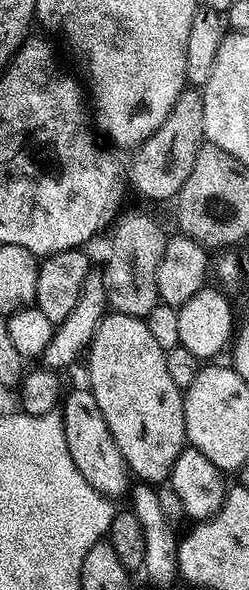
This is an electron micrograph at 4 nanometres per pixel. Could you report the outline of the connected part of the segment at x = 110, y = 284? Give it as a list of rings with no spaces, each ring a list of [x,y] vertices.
[[[127,216],[121,220],[110,229],[111,249],[107,252],[107,265],[101,268],[105,294],[114,311],[145,318],[153,306],[161,303],[157,294],[157,266],[161,266],[169,236],[151,216]]]

